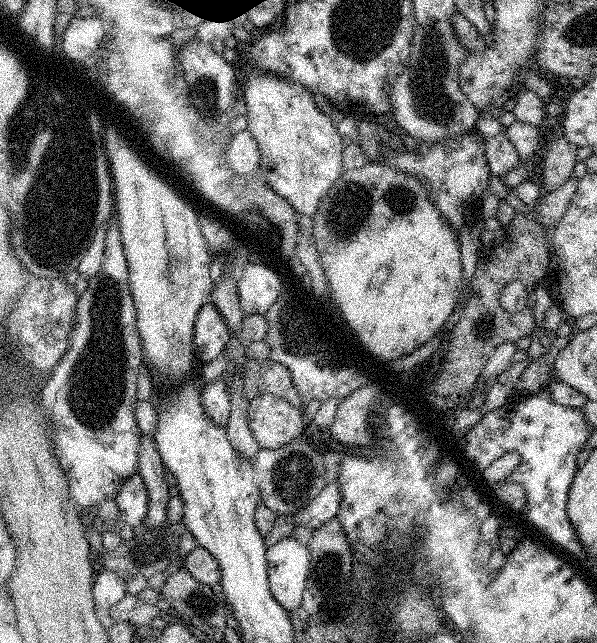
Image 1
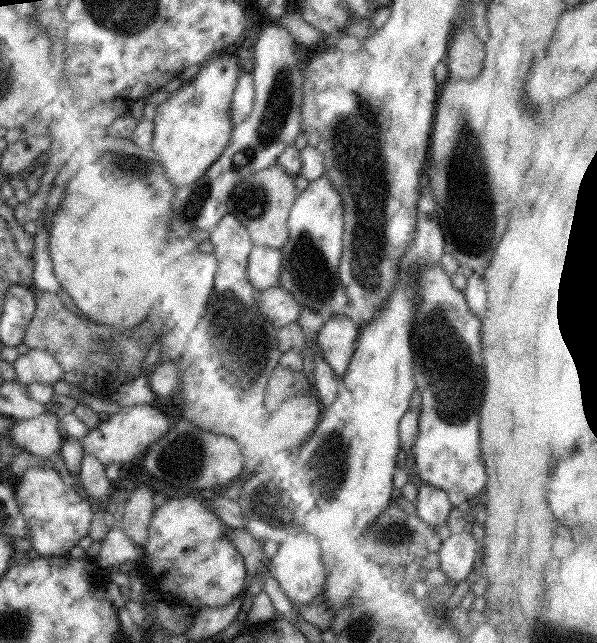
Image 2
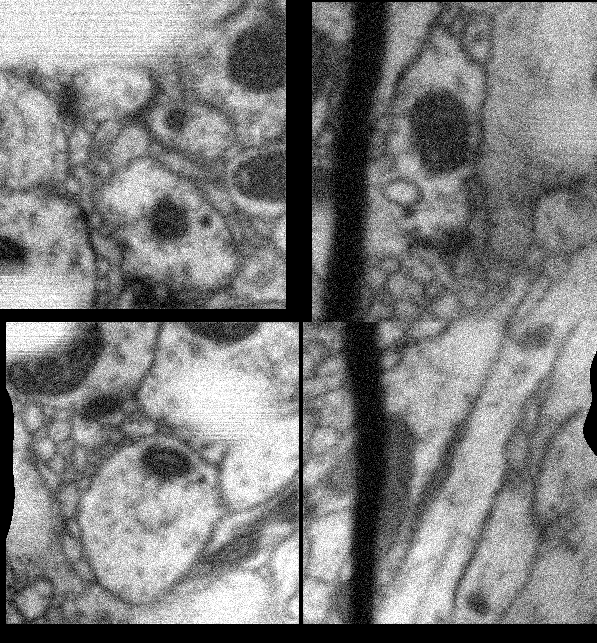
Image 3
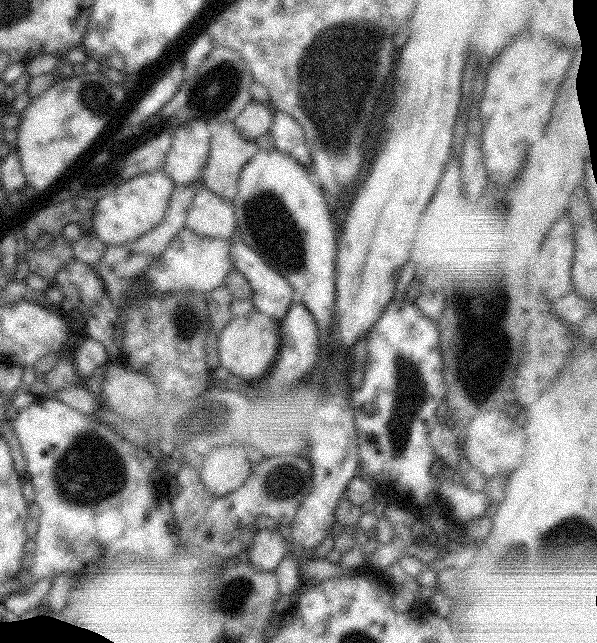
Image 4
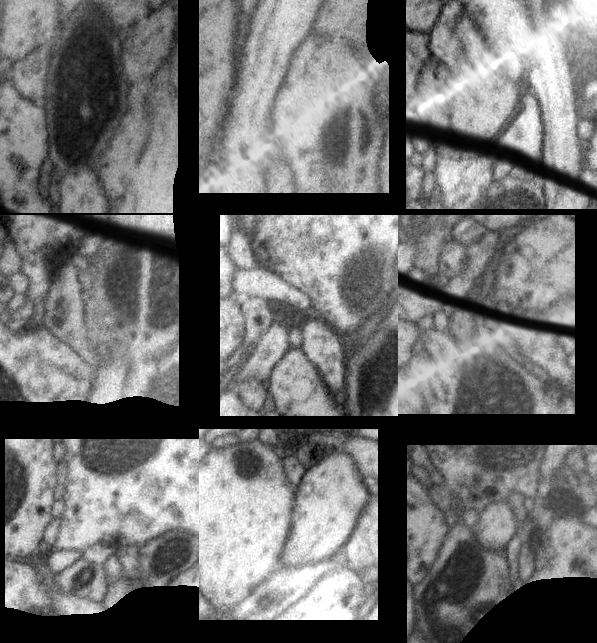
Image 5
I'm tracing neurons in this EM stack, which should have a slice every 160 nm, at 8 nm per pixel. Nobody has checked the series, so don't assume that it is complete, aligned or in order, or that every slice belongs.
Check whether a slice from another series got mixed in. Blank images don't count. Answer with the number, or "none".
none

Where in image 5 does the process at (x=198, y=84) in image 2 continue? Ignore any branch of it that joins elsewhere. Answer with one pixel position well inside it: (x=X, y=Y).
(x=328, y=501)

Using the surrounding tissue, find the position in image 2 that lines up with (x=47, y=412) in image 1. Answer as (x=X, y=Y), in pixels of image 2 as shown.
(x=506, y=383)

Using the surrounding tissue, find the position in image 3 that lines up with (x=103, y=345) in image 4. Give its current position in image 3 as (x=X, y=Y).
(x=170, y=98)

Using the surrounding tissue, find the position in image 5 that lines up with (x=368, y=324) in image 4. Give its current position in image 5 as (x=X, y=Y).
(x=594, y=95)

